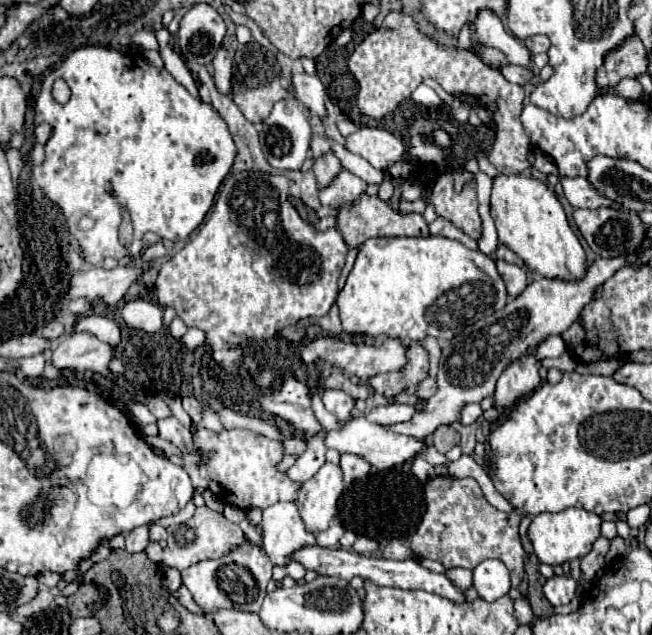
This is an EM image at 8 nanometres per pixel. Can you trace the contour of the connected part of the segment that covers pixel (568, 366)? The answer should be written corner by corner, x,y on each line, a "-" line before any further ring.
563,353
563,355
561,355
561,357
557,357
557,359
543,359
543,361
541,361
541,365
545,365
547,369
557,367
557,369
561,369
561,371
573,371
577,363
573,361
571,353

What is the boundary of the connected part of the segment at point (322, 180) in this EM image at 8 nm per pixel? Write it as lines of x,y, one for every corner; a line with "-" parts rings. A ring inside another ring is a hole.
333,151
315,157
313,163
313,173
317,177
317,187
325,187
327,183
331,183
331,179
341,171
341,161
337,159
337,155

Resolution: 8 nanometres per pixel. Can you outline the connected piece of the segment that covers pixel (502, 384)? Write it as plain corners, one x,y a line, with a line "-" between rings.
527,347
523,357
513,361
503,375
497,381
497,391
495,391
495,407
499,411
505,411
515,403
515,399
523,399
527,391
535,391
535,387
541,385
539,377
539,359
537,359
537,349

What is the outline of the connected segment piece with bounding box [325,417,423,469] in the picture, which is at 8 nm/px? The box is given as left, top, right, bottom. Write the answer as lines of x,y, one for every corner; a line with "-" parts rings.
355,417
347,425
341,425
341,427
333,429
333,431
327,431
325,433
325,447
337,449
339,453
353,453
357,457
365,457
367,463
371,467
375,467
375,469
389,469
393,465
413,461
417,457
419,449
423,447
423,441
407,437
407,435
393,433
389,429
383,429
381,425
369,423
363,417

